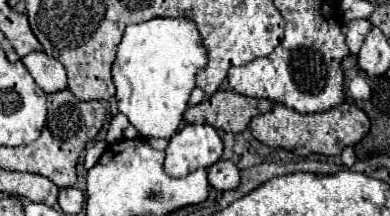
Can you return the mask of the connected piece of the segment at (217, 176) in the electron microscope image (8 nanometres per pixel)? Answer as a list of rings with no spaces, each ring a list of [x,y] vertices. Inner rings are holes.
[[[217,160],[211,168],[207,168],[207,178],[209,178],[209,184],[221,192],[233,190],[239,186],[239,170],[229,160]]]

